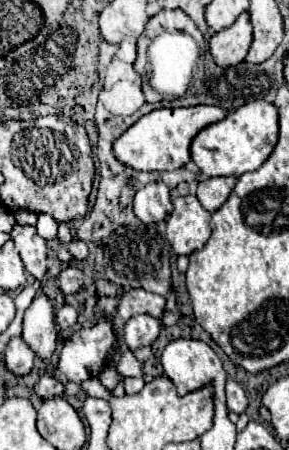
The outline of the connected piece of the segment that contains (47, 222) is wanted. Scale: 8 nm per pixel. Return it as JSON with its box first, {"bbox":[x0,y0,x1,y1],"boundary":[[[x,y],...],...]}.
{"bbox":[37,214,59,240],"boundary":[[[39,214],[39,222],[37,222],[37,232],[39,232],[39,236],[43,236],[45,240],[53,240],[53,238],[57,238],[59,223],[56,220],[53,220],[51,216],[47,216],[47,214]]]}

